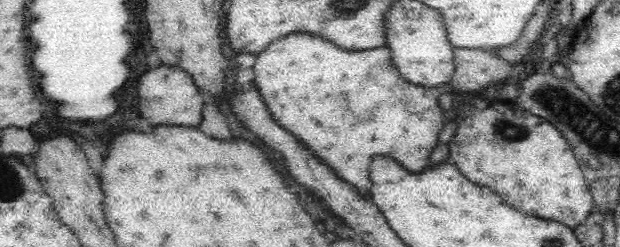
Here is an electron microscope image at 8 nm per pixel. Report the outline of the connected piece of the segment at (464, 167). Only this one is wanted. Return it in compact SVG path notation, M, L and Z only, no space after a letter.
M473 99L465 109L459 111L457 117L457 133L449 143L449 159L459 167L459 171L477 185L491 187L497 195L503 197L507 205L519 209L523 213L531 213L533 217L543 217L566 225L573 229L580 226L591 211L595 211L593 196L587 187L577 157L565 137L545 119L531 115L529 111L517 109L515 105L499 105L485 99Z

